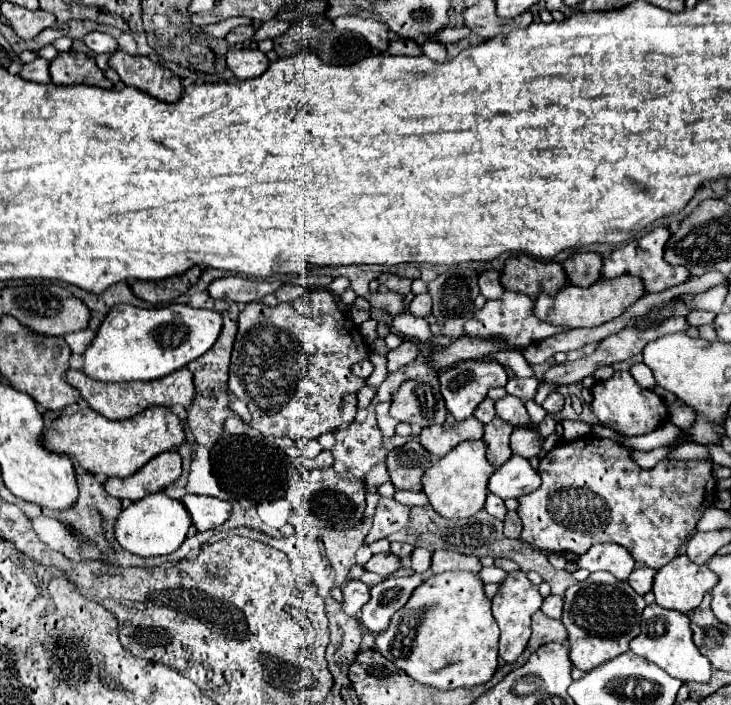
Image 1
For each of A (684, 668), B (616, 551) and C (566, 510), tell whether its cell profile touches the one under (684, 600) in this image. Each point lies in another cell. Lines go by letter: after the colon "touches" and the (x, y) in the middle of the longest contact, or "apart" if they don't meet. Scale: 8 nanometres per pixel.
A: touches (670, 609)
B: apart
C: touches (668, 562)

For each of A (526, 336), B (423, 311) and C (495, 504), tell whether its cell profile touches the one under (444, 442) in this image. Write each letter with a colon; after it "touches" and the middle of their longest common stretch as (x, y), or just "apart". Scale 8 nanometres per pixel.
A: apart
B: apart
C: apart

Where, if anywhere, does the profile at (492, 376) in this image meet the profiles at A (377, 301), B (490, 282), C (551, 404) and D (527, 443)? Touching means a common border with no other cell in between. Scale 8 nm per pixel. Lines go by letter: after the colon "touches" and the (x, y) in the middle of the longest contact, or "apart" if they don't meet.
A: apart
B: apart
C: apart
D: apart

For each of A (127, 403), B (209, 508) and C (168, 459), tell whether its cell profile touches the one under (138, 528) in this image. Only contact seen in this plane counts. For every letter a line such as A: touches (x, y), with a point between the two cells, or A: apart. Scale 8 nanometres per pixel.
A: apart
B: touches (186, 510)
C: touches (147, 495)

